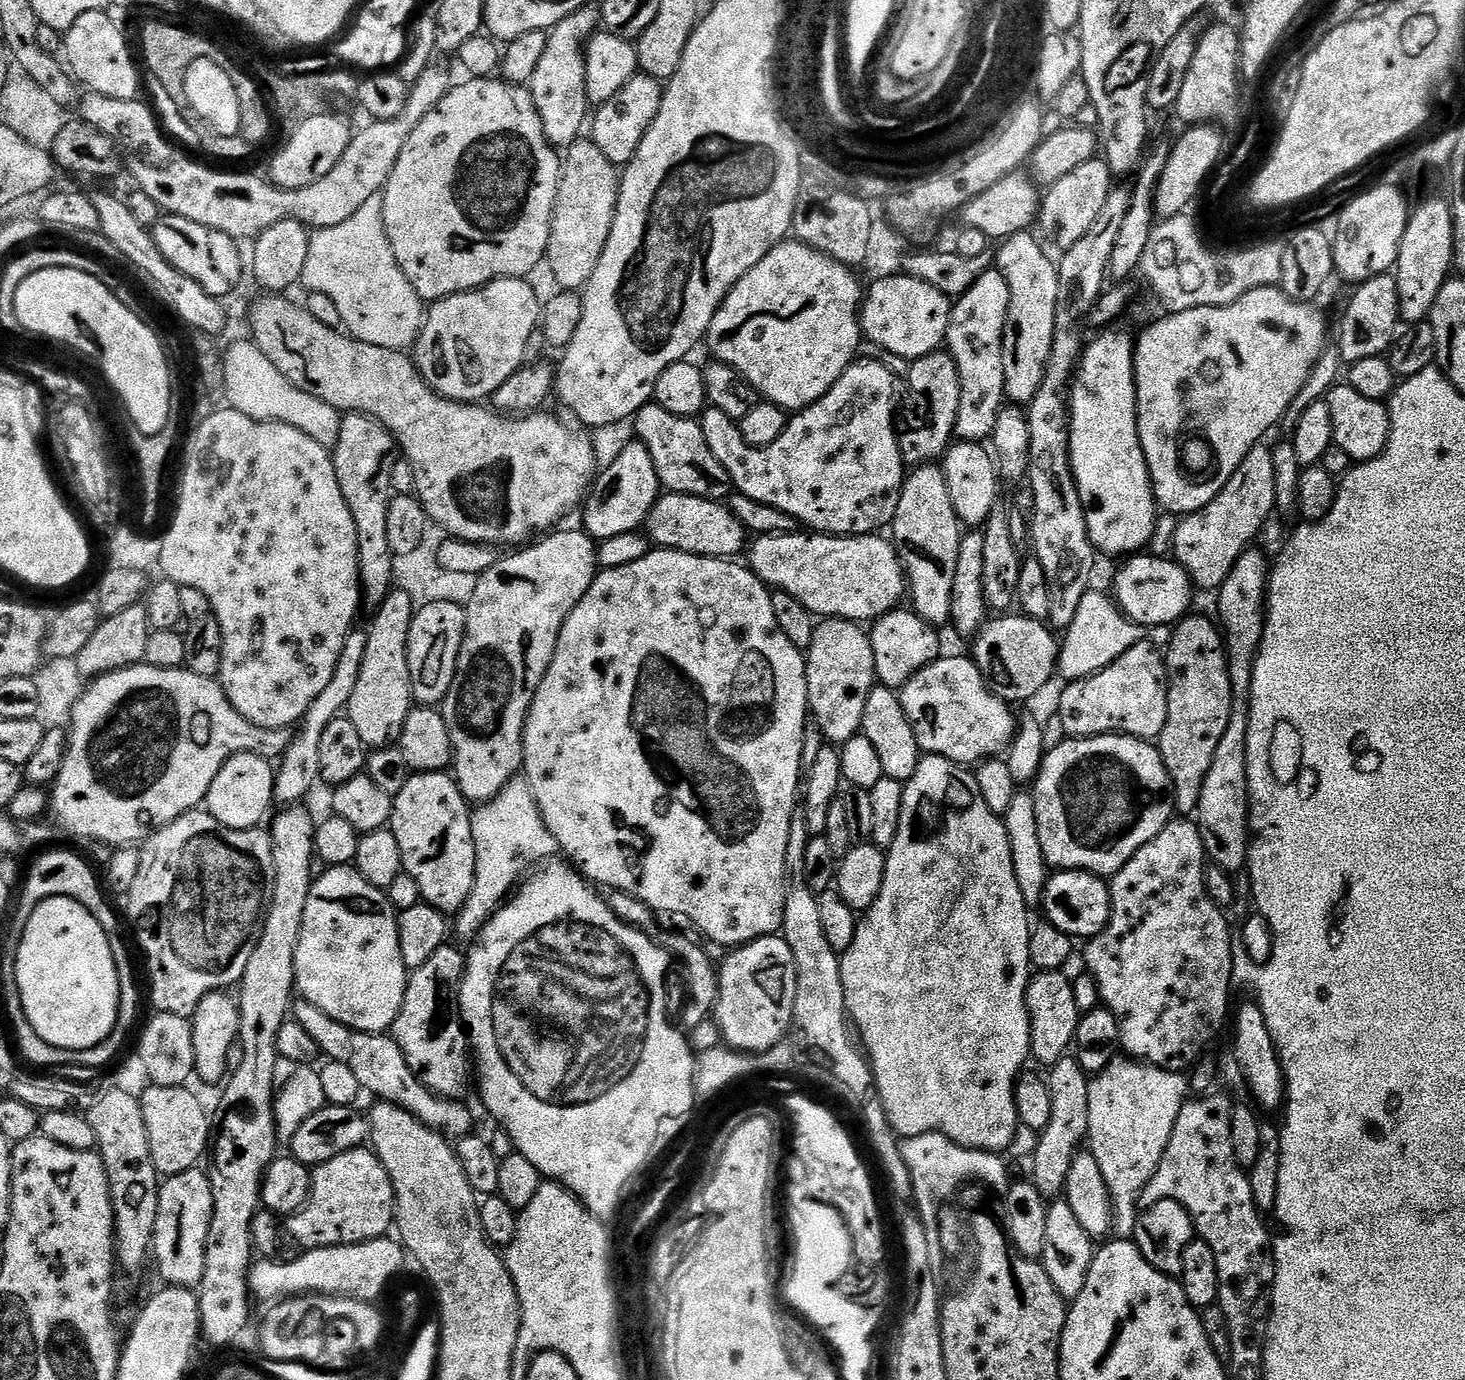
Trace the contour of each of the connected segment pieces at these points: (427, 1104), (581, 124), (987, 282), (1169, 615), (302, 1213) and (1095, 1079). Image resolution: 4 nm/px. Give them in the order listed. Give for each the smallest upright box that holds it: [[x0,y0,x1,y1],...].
[[290,998,473,1138],[530,2,601,150],[946,270,1010,444],[1110,554,1194,628],[286,1146,396,1249],[1087,1058,1190,1237]]

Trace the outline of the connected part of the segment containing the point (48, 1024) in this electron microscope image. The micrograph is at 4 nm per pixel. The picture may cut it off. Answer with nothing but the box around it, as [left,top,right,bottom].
[16,897,120,1052]

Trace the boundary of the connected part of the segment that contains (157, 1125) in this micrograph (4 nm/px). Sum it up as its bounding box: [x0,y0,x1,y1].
[139,1084,210,1178]

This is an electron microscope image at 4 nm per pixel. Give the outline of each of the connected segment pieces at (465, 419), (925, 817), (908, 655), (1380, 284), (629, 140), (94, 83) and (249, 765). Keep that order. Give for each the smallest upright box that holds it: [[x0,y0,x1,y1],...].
[[250,294,598,546],[840,755,1032,1154],[870,606,941,690],[1334,274,1401,366],[590,74,665,166],[63,10,140,101],[206,754,276,828]]

